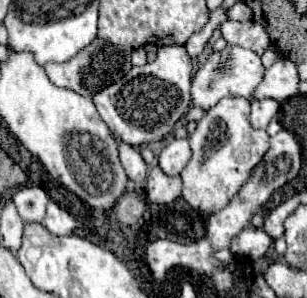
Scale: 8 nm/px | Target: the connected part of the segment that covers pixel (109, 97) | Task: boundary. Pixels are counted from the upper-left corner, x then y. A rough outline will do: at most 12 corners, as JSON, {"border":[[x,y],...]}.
{"border":[[159,46],[93,96],[131,146],[171,134],[189,110],[193,62]]}

